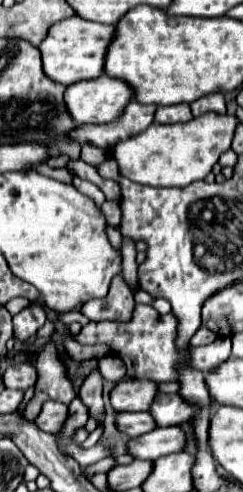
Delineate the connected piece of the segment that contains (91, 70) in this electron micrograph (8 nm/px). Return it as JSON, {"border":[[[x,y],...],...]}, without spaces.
{"border":[[[72,16],[72,18],[66,18],[64,22],[56,22],[56,26],[52,26],[52,30],[48,32],[48,38],[40,44],[42,62],[48,78],[64,86],[70,86],[74,82],[92,80],[104,74],[104,58],[114,38],[114,32],[116,32],[116,26],[90,22],[80,16]]]}

